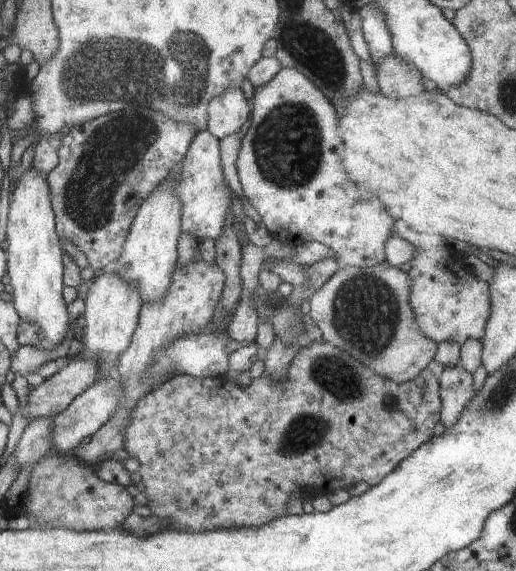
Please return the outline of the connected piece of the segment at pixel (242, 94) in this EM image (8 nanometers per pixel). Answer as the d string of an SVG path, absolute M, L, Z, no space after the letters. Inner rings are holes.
M230 87L208 106L206 135L217 139L234 134L252 116L252 103L246 88Z

